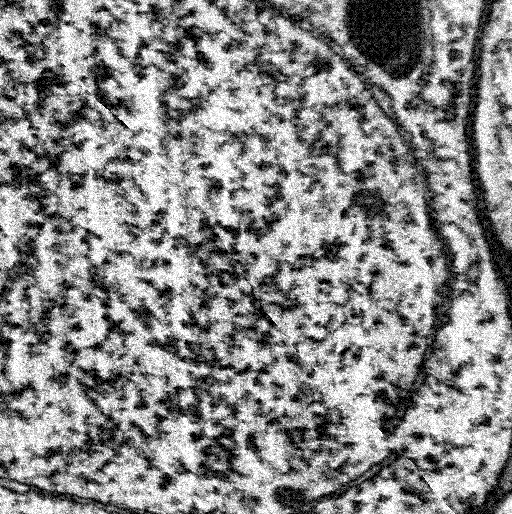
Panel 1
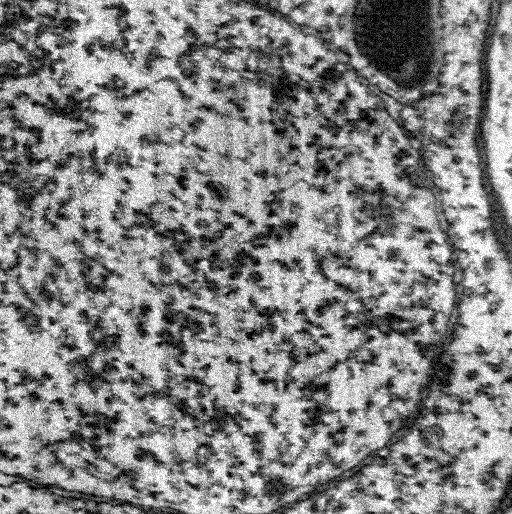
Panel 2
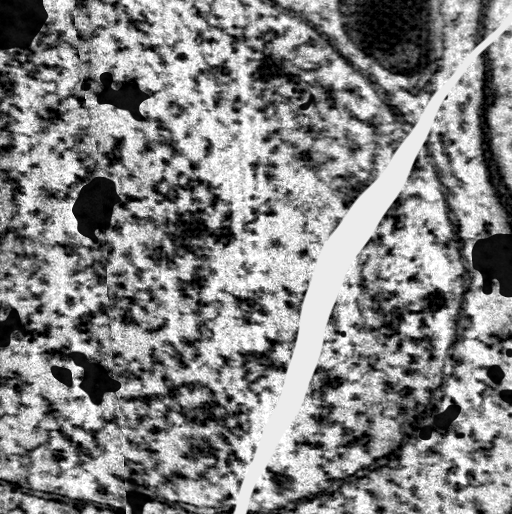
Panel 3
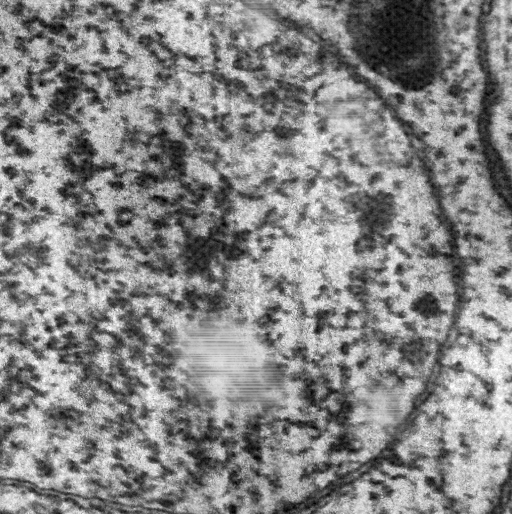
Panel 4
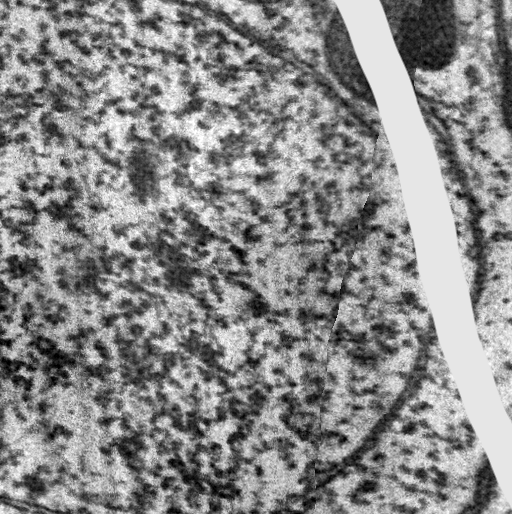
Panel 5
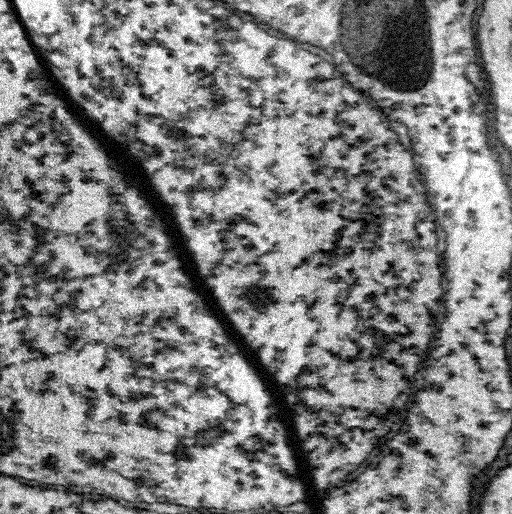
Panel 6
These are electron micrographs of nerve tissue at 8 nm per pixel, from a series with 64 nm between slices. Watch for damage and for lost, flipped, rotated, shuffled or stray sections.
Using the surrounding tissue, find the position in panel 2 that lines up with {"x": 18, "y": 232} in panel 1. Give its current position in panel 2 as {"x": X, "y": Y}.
{"x": 9, "y": 223}

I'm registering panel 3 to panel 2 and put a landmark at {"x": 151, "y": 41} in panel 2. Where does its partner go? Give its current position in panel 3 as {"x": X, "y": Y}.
{"x": 141, "y": 27}

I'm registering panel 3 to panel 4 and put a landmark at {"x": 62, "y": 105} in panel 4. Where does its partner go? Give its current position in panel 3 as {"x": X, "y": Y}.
{"x": 56, "y": 111}

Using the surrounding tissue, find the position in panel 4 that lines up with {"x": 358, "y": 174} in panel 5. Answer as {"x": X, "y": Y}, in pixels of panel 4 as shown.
{"x": 376, "y": 153}

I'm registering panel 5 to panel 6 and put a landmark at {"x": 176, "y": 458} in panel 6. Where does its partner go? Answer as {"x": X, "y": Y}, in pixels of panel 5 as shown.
{"x": 148, "y": 486}

